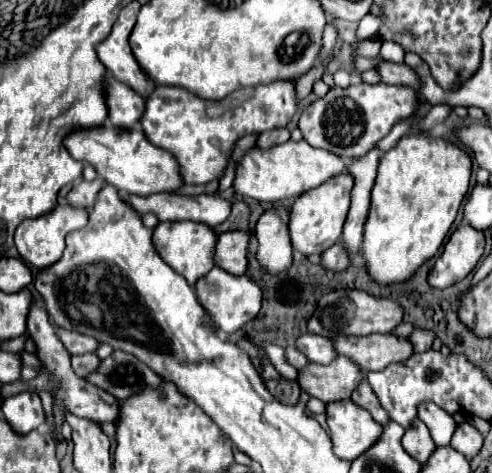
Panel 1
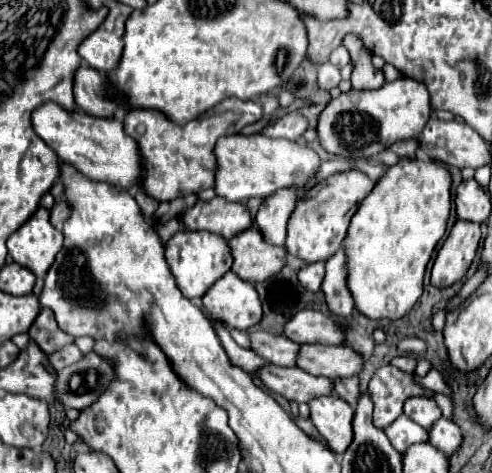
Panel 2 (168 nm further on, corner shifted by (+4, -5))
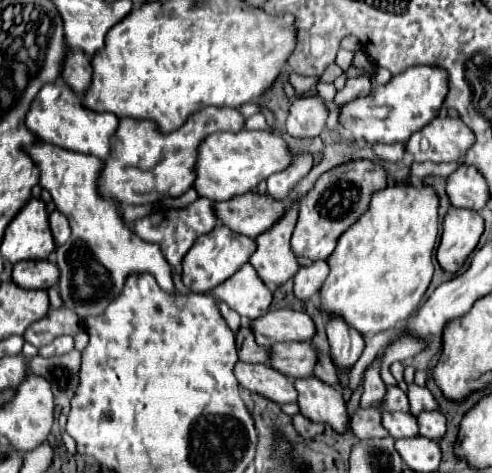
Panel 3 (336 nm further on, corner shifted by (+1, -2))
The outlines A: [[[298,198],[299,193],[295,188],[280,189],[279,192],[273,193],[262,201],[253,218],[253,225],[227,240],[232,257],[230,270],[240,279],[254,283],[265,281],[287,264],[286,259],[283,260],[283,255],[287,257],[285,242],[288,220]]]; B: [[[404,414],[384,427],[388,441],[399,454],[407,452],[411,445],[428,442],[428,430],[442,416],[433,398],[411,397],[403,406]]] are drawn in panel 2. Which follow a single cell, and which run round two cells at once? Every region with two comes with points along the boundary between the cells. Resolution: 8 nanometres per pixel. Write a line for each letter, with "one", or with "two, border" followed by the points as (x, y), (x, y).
A: two, border (253, 225), (267, 242), (284, 248)
B: two, border (404, 414), (416, 422), (427, 430)

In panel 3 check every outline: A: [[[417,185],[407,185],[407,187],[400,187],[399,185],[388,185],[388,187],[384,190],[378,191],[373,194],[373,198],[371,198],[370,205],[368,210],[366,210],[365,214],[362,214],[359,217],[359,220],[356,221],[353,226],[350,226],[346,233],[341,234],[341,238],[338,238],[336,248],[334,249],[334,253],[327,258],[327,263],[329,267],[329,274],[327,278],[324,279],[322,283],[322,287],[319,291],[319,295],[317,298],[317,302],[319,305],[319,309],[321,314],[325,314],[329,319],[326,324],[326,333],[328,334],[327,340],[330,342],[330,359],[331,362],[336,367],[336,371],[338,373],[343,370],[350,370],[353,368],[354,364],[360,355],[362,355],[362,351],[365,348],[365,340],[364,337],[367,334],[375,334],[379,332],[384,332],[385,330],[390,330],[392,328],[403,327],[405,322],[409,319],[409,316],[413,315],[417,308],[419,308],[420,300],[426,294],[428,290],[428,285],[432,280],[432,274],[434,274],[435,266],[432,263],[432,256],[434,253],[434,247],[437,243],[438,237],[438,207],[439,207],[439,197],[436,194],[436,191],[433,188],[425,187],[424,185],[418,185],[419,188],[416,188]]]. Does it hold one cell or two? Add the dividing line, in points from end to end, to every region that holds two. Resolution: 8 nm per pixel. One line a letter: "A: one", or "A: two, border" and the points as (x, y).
A: two, border (328, 317), (341, 317), (363, 337)

